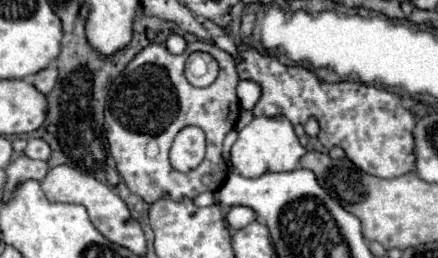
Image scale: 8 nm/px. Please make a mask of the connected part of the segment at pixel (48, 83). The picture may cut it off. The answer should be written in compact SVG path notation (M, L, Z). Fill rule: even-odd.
M52 64L52 66L40 70L40 72L34 76L34 86L36 86L42 94L48 94L48 92L54 88L56 80L58 80L58 68Z

